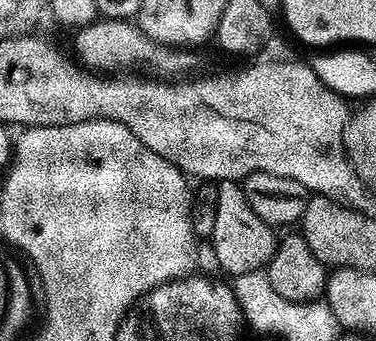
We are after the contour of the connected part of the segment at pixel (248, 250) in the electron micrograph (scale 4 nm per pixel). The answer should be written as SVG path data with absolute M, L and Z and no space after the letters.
M224 179L217 184L217 188L216 223L208 239L214 248L218 267L226 270L230 277L263 270L274 256L275 228L269 227L260 221L260 217L256 217L256 213L252 213L252 205L248 205L248 197L244 197L241 182Z

